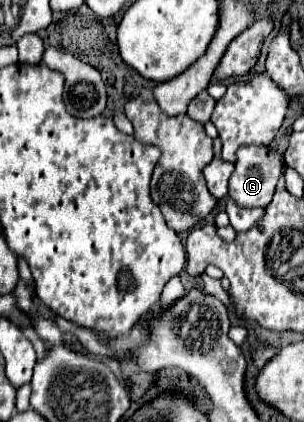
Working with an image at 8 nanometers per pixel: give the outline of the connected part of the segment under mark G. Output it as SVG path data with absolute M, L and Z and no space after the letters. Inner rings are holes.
M255 145L241 147L237 151L235 171L229 179L229 197L239 207L267 207L273 199L275 185L281 175L283 175L283 163L273 147L255 147Z

